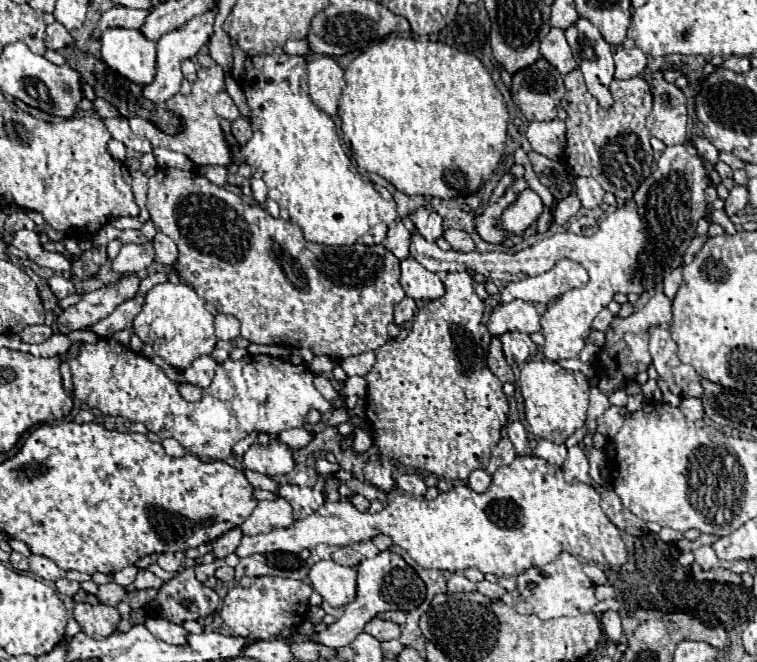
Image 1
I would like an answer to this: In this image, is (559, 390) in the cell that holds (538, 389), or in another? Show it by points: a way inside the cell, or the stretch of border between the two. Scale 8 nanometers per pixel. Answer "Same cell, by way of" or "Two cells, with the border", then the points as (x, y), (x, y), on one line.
Same cell, by way of (550, 393)

